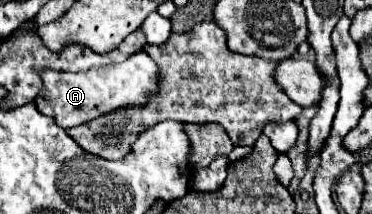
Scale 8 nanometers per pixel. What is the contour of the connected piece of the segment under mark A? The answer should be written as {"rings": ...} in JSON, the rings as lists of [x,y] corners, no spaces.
{"rings":[[[144,52],[132,54],[126,62],[110,64],[110,66],[94,66],[94,70],[86,72],[60,72],[46,68],[42,70],[42,90],[38,92],[34,104],[36,108],[54,118],[58,126],[64,130],[80,126],[92,118],[108,114],[122,106],[140,106],[148,100],[148,92],[158,90],[158,66],[154,60]]]}

